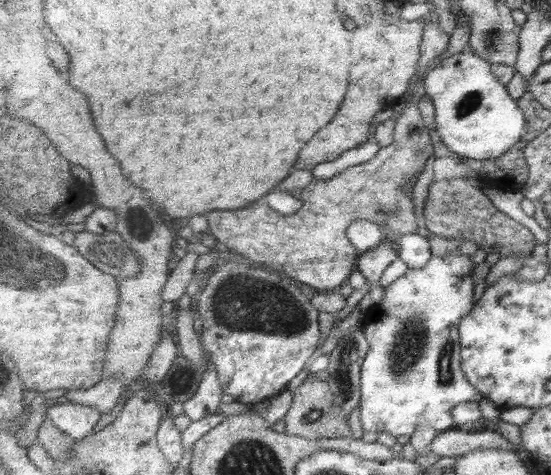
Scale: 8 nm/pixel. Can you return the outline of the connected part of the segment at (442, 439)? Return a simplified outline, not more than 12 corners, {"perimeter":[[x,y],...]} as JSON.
{"perimeter":[[494,430],[439,432],[430,452],[464,457],[478,448],[514,446]]}

